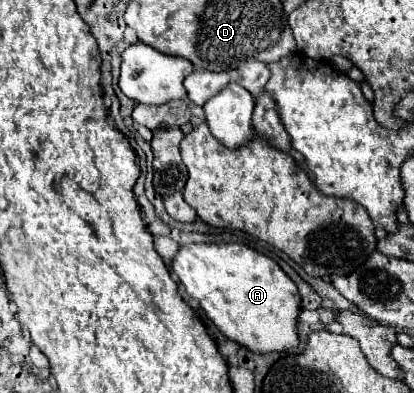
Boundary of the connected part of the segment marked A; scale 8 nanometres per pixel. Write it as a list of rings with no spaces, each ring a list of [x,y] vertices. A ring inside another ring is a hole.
[[[188,243],[178,249],[170,267],[180,279],[186,295],[204,309],[206,317],[228,339],[244,345],[254,353],[284,351],[298,345],[296,319],[300,311],[300,295],[294,281],[270,257],[250,249],[244,243]]]

